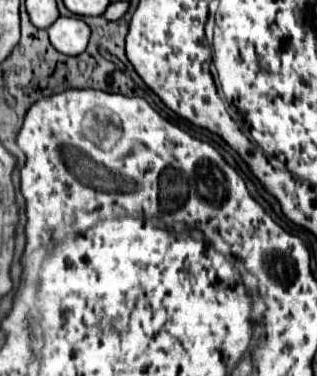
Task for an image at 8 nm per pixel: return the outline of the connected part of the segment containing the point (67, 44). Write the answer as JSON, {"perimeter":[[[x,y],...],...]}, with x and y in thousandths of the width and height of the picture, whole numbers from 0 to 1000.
{"perimeter":[[[183,45],[151,72],[158,114],[202,146],[252,146],[284,104],[284,77],[259,51]]]}

